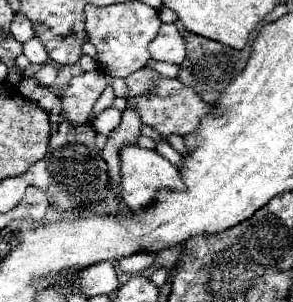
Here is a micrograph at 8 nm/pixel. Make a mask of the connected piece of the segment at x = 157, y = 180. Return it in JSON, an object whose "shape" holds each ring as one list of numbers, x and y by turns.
{"shape":[[125,144,119,156,121,156,121,184,119,184,121,192,119,194,123,204,127,208,133,208,133,212,147,206,155,198,159,188,171,188,171,190,185,188,179,178,179,170,169,160,165,160,157,150,147,150,137,144]]}

